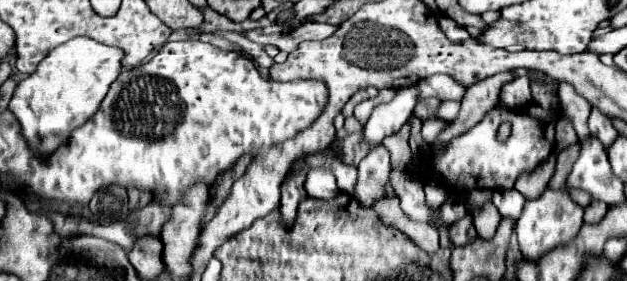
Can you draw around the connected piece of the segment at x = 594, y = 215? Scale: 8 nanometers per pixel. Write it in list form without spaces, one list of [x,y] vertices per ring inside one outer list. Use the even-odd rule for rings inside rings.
[[[593,201],[593,203],[585,209],[585,223],[599,223],[599,221],[605,217],[608,209],[609,206],[605,205],[605,203]]]

